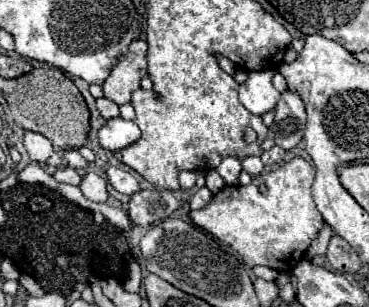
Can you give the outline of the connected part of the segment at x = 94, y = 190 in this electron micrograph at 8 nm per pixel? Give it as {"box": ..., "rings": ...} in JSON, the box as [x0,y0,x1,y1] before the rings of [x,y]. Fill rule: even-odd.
{"box":[80,172,108,202],"rings":[[[88,172],[88,174],[84,174],[84,178],[82,178],[80,190],[82,190],[82,194],[84,194],[88,200],[92,200],[92,202],[106,202],[106,200],[108,200],[108,190],[106,190],[106,186],[108,186],[108,182],[106,182],[102,176],[98,176],[98,174],[94,174],[94,172]]]}

